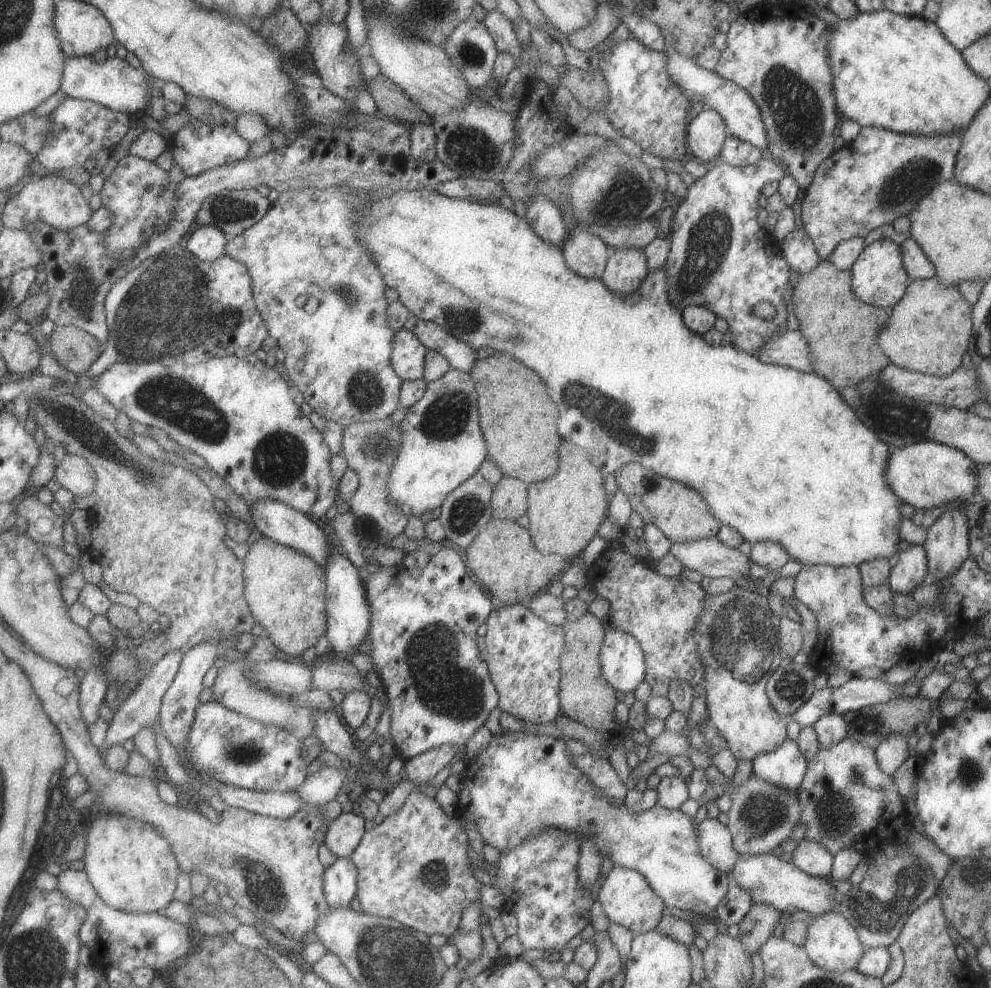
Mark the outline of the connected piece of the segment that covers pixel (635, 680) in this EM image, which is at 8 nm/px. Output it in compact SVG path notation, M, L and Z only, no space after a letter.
M609 628L600 646L600 670L615 690L633 692L643 680L643 648L632 634Z

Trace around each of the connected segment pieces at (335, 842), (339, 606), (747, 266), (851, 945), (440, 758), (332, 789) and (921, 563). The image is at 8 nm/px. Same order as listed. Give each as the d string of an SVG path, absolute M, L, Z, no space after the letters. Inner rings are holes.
M355 809L349 813L341 813L337 820L333 820L327 832L326 843L339 858L351 857L359 848L365 834L367 834L367 820Z
M261 500L255 502L250 508L250 513L255 532L262 536L276 540L281 544L292 546L308 554L319 564L324 566L328 578L328 624L326 638L330 643L331 652L341 660L351 660L353 654L359 652L357 646L369 641L369 630L373 626L372 606L369 604L368 590L361 576L359 568L353 566L353 562L341 554L337 548L333 548L323 532L321 526L317 526L316 519L306 515L300 510L291 508L285 502L277 500Z
M760 158L757 162L753 162L753 164L749 164L747 166L731 166L725 163L721 163L718 161L713 162L708 165L707 172L701 177L696 178L695 181L690 184L686 188L685 200L676 206L676 210L672 213L672 220L670 220L671 226L671 242L669 246L669 250L666 256L666 261L663 267L665 270L665 276L667 276L667 298L668 301L675 306L675 308L679 308L682 310L684 306L695 305L695 306L704 306L709 310L709 312L713 312L716 317L723 318L728 325L729 333L731 335L731 344L739 350L744 350L747 354L752 354L754 357L757 356L757 352L761 350L761 346L765 344L765 342L769 342L769 340L773 340L773 338L779 338L785 330L787 330L787 314L785 312L785 304L783 302L782 294L785 292L785 288L789 280L790 268L783 255L780 251L780 244L776 240L776 238L769 231L765 231L763 228L759 227L757 224L757 210L758 204L758 196L760 195L760 190L762 186L771 180L779 180L781 176L785 175L786 172L781 164L775 162L775 160L765 160L765 158ZM758 302L768 302L775 308L775 316L773 316L772 320L761 320L761 318L757 318L757 316L753 316L751 314L751 308L755 306Z
M828 912L808 919L807 936L802 946L815 966L833 972L855 970L864 947L857 936L855 929L841 916L841 913Z
M444 744L427 750L415 758L404 760L403 774L416 785L423 785L435 777L437 771L449 766L457 756L457 746Z
M321 765L319 770L310 773L296 792L303 796L305 803L322 805L334 801L345 784L346 770Z
M913 545L898 554L897 563L887 577L887 585L893 593L911 594L919 584L928 580L925 549Z

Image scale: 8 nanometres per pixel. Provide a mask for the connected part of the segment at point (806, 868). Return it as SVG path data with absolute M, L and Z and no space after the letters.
M799 840L791 854L790 863L795 868L812 877L829 877L832 868L832 856L816 842Z

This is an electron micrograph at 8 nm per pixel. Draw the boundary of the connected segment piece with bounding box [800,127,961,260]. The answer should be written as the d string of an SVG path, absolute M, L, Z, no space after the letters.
M861 127L855 139L824 158L800 204L800 220L819 258L827 259L836 244L844 240L864 238L881 224L909 216L933 186L951 180L960 135L917 136Z

